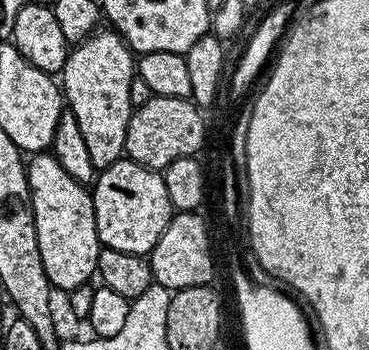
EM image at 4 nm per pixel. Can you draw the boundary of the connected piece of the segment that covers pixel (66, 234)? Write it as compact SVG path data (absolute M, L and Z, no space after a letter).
M41 152L27 159L28 187L32 193L34 224L38 232L38 252L42 252L42 268L57 291L71 292L87 286L96 274L101 252L100 237L96 231L94 204L89 187L74 180L55 154Z

